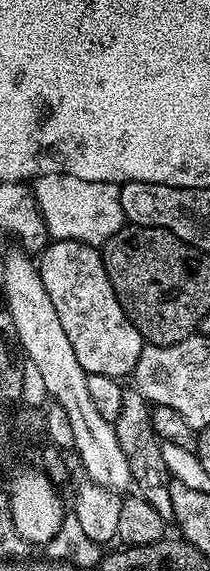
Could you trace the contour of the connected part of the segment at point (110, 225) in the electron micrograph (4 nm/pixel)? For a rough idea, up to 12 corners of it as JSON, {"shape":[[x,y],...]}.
{"shape":[[68,173],[33,181],[56,241],[98,247],[119,225],[113,181]]}

